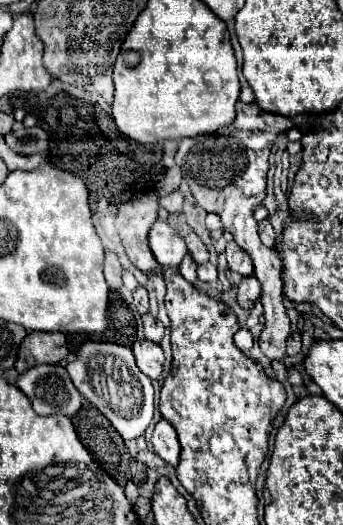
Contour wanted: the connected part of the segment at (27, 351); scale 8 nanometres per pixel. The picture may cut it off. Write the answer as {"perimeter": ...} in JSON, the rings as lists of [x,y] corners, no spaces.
{"perimeter":[[[30,332],[18,350],[16,370],[22,374],[38,364],[58,364],[68,356],[62,332]]]}

